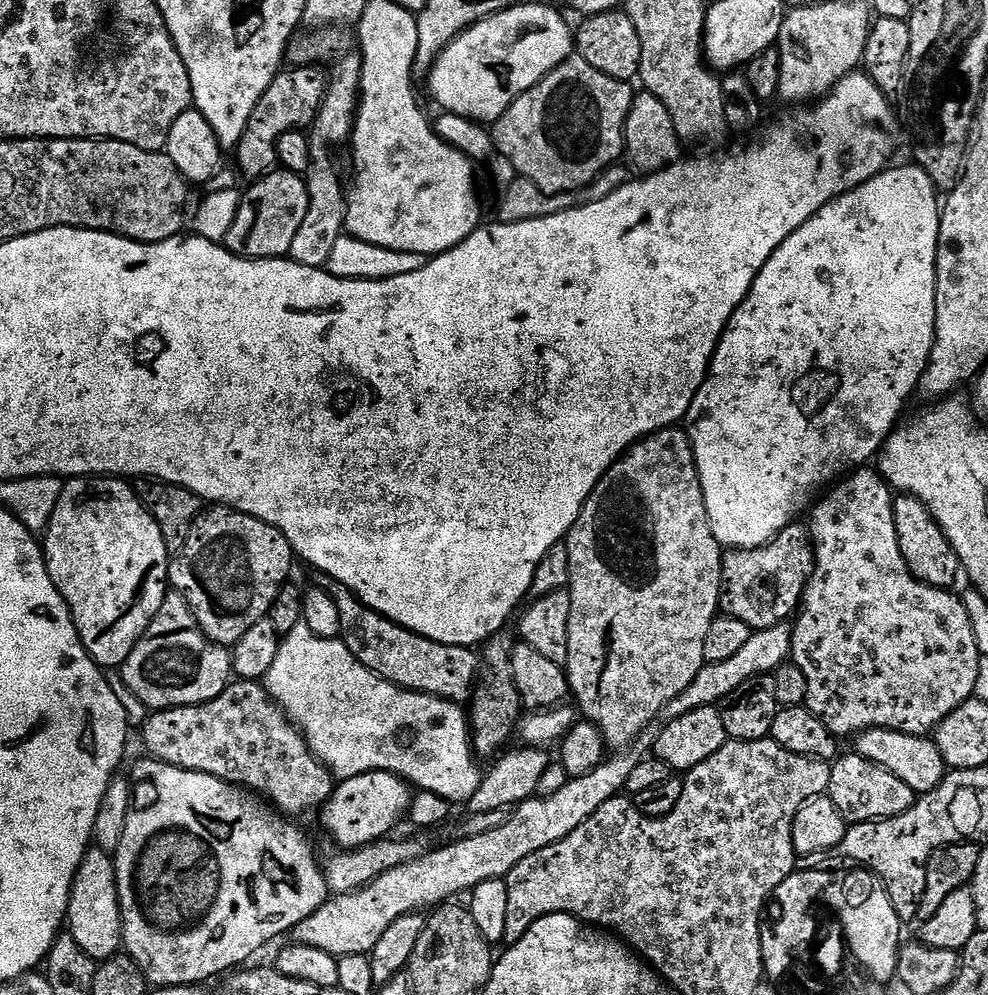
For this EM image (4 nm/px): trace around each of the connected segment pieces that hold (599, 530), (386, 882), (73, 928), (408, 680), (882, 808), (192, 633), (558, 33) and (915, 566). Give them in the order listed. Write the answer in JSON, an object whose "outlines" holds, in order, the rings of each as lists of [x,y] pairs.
{"outlines":[[[[680,426],[663,428],[661,432],[655,432],[640,443],[632,445],[612,465],[604,479],[598,482],[598,486],[592,491],[591,498],[584,503],[584,508],[574,522],[572,531],[568,533],[566,543],[570,550],[570,578],[566,590],[572,599],[570,602],[570,654],[566,665],[568,687],[574,700],[576,696],[575,703],[583,719],[598,725],[609,749],[628,750],[631,749],[628,747],[647,730],[648,723],[659,712],[661,715],[667,709],[669,700],[677,700],[682,690],[689,688],[694,678],[698,678],[698,674],[704,669],[706,634],[710,634],[710,626],[715,622],[718,609],[722,604],[722,581],[726,556],[714,538],[714,530],[706,514],[706,498],[696,469],[696,456],[692,453],[692,438],[687,431]]],[[[632,754],[613,755],[616,757],[613,760],[612,757],[605,759],[604,763],[598,766],[598,770],[585,776],[571,777],[568,784],[562,786],[562,790],[558,790],[558,794],[522,802],[511,813],[506,824],[499,826],[498,829],[489,830],[486,834],[478,834],[477,837],[457,839],[457,844],[448,844],[445,848],[438,848],[429,856],[421,854],[415,860],[398,866],[394,870],[388,870],[373,884],[368,885],[367,888],[361,888],[358,892],[351,892],[346,896],[333,895],[325,900],[323,906],[318,910],[314,910],[314,914],[310,914],[310,918],[298,922],[298,926],[290,933],[291,939],[297,944],[318,946],[320,950],[326,950],[331,956],[337,958],[350,954],[362,954],[363,956],[371,954],[378,946],[382,934],[386,933],[386,930],[398,918],[451,901],[453,898],[459,897],[456,896],[459,892],[471,893],[472,889],[487,880],[506,878],[510,874],[510,870],[514,870],[514,866],[518,866],[518,862],[522,862],[522,858],[530,858],[530,854],[574,834],[574,830],[578,830],[578,826],[582,826],[582,822],[590,819],[602,805],[610,802],[615,796],[621,795],[627,789],[630,773],[638,763],[637,757],[628,755]]],[[[95,846],[89,847],[76,871],[68,903],[66,932],[72,936],[86,954],[97,962],[121,955],[124,948],[124,922],[120,913],[116,861],[113,853]]],[[[316,572],[314,578],[315,587],[326,590],[326,594],[330,594],[330,598],[334,598],[334,602],[340,605],[343,642],[354,654],[354,658],[362,662],[362,666],[384,680],[397,684],[399,688],[410,689],[411,692],[425,692],[457,702],[471,701],[478,684],[476,671],[482,668],[481,657],[477,653],[475,656],[472,648],[434,642],[403,628],[401,624],[387,620],[359,602],[346,604],[346,589],[337,580],[327,576],[325,572]]],[[[855,754],[843,756],[832,764],[832,777],[826,795],[834,802],[834,806],[838,806],[845,820],[852,824],[886,820],[910,810],[917,801],[918,793],[910,790],[902,778],[894,778],[890,770]]],[[[172,590],[162,602],[158,614],[154,614],[146,634],[142,634],[134,650],[130,650],[130,658],[126,658],[122,666],[122,675],[128,689],[138,694],[138,698],[150,710],[185,708],[210,702],[228,689],[234,676],[232,653],[225,645],[216,644],[212,640],[194,618],[192,607],[186,602],[186,598],[182,598],[180,592]]],[[[517,2],[504,12],[496,12],[487,20],[480,20],[468,28],[441,56],[436,59],[426,83],[432,87],[432,96],[441,104],[441,109],[462,118],[470,118],[485,126],[499,120],[502,114],[526,90],[530,90],[546,74],[550,74],[574,52],[574,28],[564,21],[560,12],[544,4]]],[[[897,495],[892,502],[894,530],[898,530],[898,546],[908,569],[924,584],[935,588],[955,589],[956,579],[962,576],[960,559],[930,510],[918,498]]]]}

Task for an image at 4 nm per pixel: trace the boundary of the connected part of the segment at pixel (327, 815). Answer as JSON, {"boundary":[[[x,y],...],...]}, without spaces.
{"boundary":[[[367,772],[349,780],[341,779],[322,809],[324,824],[341,849],[364,848],[395,833],[392,831],[399,826],[400,819],[409,815],[413,797],[408,781],[392,772]]]}

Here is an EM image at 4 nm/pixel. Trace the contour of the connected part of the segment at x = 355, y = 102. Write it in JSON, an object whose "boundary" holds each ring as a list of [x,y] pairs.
{"boundary":[[[359,51],[348,52],[336,65],[330,68],[330,79],[328,89],[324,95],[324,101],[320,107],[320,113],[316,116],[310,128],[310,139],[312,141],[312,166],[306,173],[306,183],[308,185],[308,213],[306,218],[302,218],[302,226],[298,226],[298,234],[294,234],[294,246],[290,246],[288,256],[294,262],[302,266],[311,268],[324,268],[328,263],[330,254],[334,251],[334,242],[345,231],[344,209],[346,207],[346,188],[336,181],[336,168],[332,165],[332,152],[328,147],[331,144],[349,143],[352,134],[352,125],[356,118],[356,109],[360,103],[360,76],[361,61]]]}

